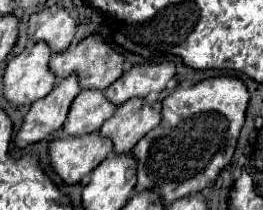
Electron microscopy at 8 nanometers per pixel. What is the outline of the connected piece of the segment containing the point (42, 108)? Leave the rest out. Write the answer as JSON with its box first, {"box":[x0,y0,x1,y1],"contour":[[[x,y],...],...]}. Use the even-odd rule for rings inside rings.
{"box":[16,75,80,149],"contour":[[[68,75],[66,79],[60,79],[58,85],[44,99],[32,103],[30,111],[24,117],[24,125],[16,135],[16,147],[22,149],[28,143],[42,141],[52,131],[60,129],[78,93],[80,93],[78,75]]]}

